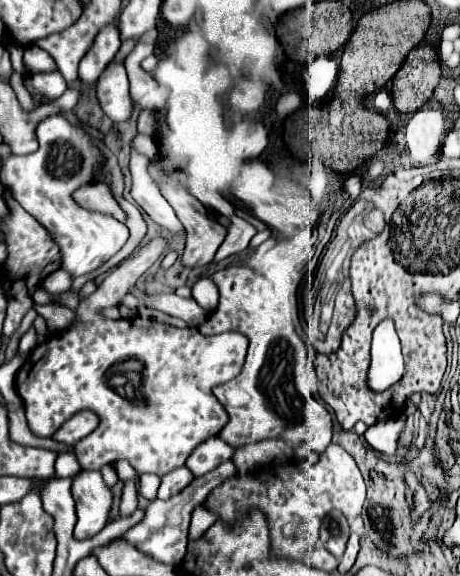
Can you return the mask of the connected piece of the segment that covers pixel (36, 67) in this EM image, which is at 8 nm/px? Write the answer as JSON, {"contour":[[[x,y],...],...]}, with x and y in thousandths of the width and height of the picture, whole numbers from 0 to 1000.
{"contour":[[[76,76],[52,82],[50,104],[63,130],[72,127],[107,127],[120,123],[120,106],[102,89],[85,85]]]}

